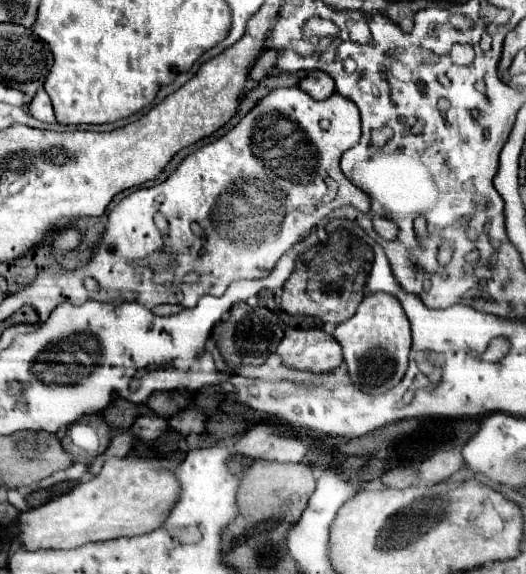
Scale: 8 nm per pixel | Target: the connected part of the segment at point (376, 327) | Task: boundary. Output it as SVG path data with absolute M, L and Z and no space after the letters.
M388 293L366 295L358 305L354 317L336 325L334 339L342 345L348 375L356 389L370 395L380 395L402 381L408 369L410 325L396 297L390 297Z

